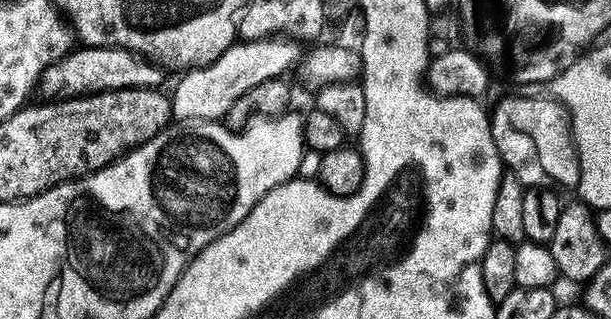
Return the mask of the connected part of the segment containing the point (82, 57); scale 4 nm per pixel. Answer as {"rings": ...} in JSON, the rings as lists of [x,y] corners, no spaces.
{"rings":[[[79,46],[53,62],[39,77],[37,92],[47,102],[60,97],[86,96],[92,92],[112,92],[118,88],[151,88],[162,85],[164,71],[154,63],[147,61],[123,48],[92,48]]]}

